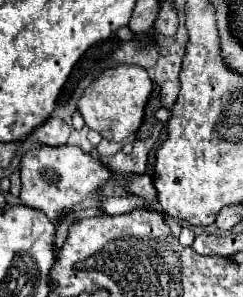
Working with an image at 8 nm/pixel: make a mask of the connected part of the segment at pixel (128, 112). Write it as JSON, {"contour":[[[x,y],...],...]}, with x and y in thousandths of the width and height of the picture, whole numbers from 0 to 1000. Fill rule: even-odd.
{"contour":[[[486,219],[420,239],[370,293],[337,313],[313,360],[346,401],[346,414],[403,441],[444,475],[510,475],[527,455],[560,448],[593,401],[593,360],[626,313],[626,266],[601,232],[568,219]]]}

